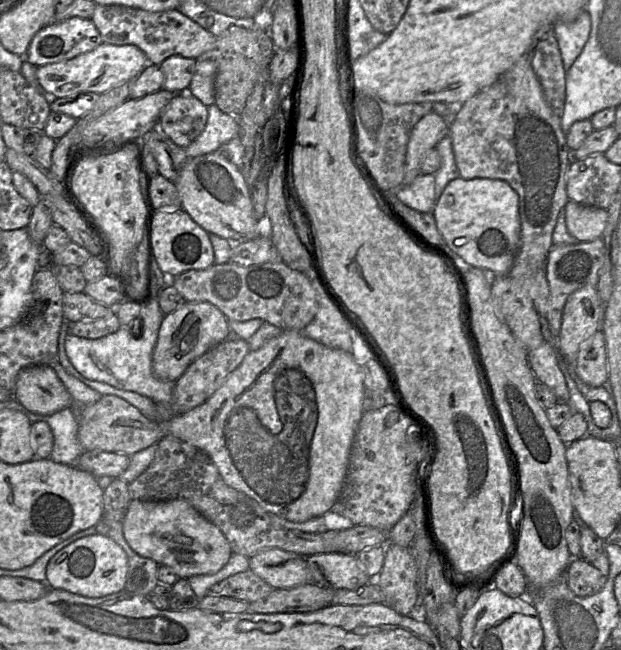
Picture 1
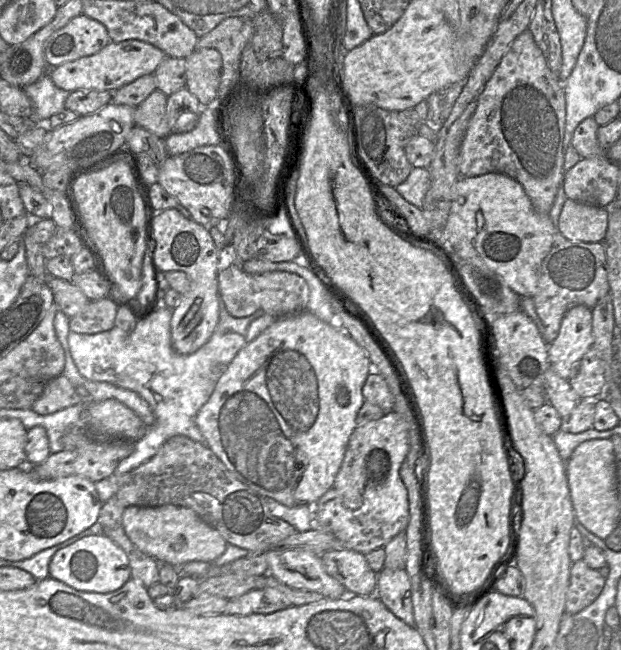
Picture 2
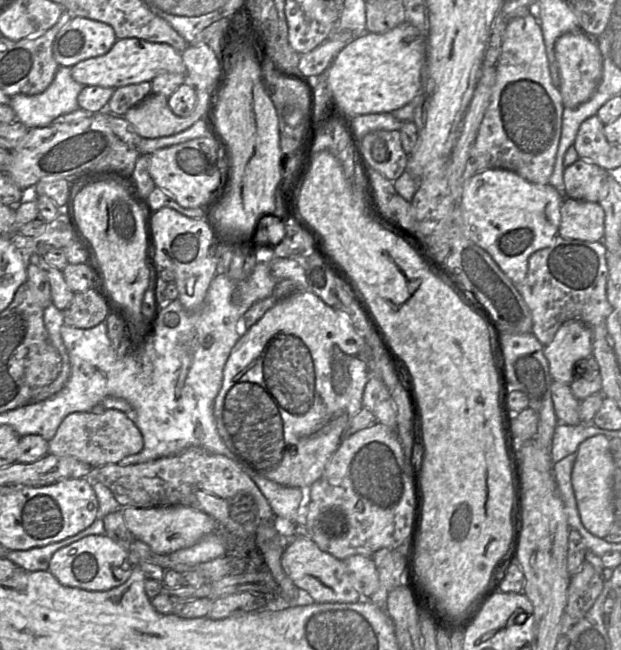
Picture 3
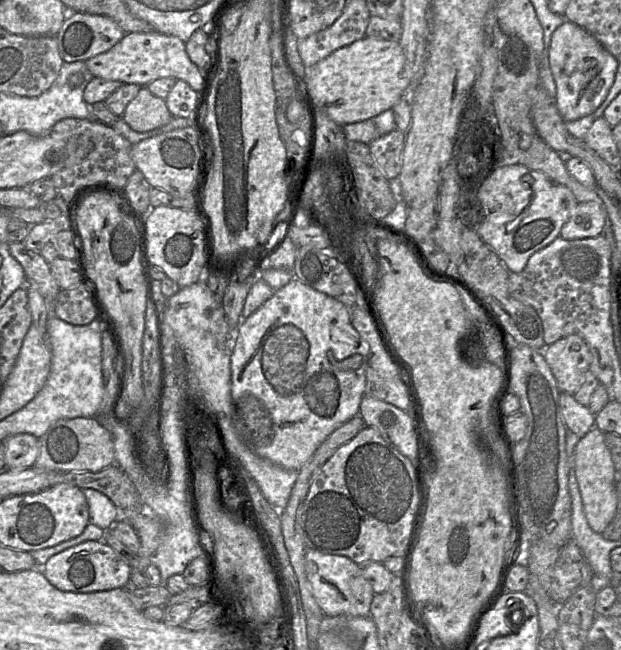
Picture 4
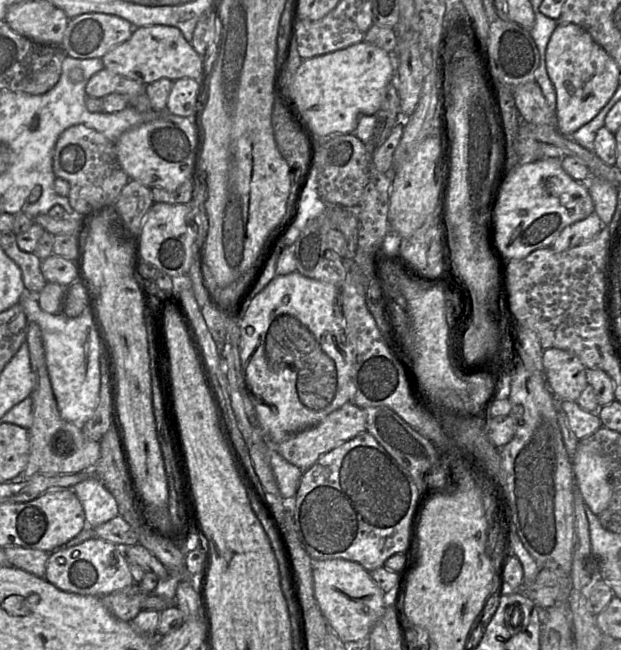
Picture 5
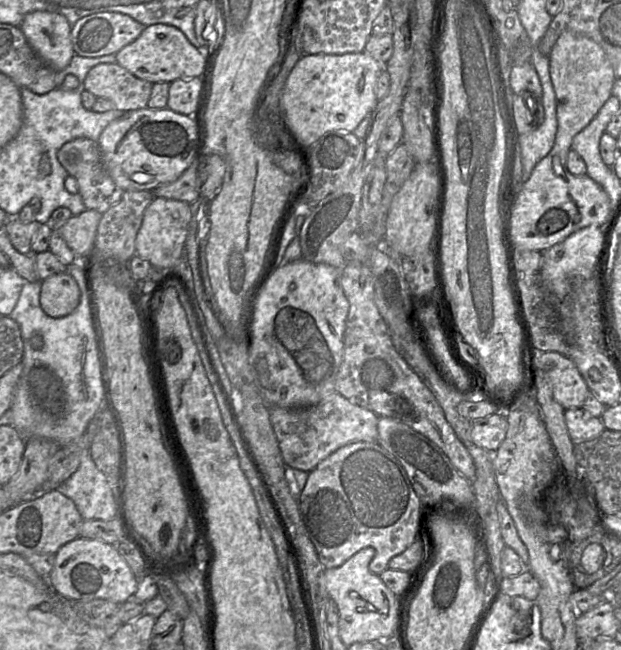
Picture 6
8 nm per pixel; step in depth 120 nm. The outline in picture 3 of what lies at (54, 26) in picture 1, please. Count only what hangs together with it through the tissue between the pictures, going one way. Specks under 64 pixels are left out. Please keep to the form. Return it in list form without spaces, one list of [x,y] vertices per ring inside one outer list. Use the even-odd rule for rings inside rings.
[[[72,17],[54,40],[53,56],[59,66],[72,67],[80,61],[106,54],[116,40],[110,25],[84,17]]]

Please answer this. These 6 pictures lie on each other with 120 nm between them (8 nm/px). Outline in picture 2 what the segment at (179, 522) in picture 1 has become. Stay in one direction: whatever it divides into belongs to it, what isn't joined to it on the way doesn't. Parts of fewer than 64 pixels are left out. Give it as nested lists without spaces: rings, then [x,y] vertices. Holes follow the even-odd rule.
[[[175,504],[128,506],[123,512],[122,527],[137,548],[160,564],[171,566],[181,566],[190,561],[213,562],[224,553],[228,545],[221,533],[194,510]]]

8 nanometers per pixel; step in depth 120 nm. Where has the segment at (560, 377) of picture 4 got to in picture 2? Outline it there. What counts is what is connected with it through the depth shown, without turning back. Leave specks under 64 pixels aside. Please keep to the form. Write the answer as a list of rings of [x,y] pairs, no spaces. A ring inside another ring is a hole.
[[[575,305],[564,315],[557,337],[548,343],[549,366],[569,382],[578,373],[573,370],[573,364],[579,361],[592,345],[592,309]]]

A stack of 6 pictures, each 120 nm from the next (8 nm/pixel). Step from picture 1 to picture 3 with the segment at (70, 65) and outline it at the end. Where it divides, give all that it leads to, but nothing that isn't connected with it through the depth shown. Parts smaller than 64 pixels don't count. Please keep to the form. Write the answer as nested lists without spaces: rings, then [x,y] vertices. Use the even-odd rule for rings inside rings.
[[[138,38],[117,39],[106,54],[88,58],[71,67],[72,78],[81,85],[113,89],[152,81],[162,73],[186,74],[182,53],[169,44],[149,42]]]

